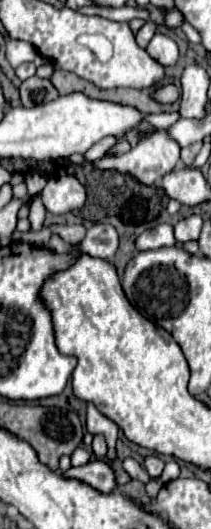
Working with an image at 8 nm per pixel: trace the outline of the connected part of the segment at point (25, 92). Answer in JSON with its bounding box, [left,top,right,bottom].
[20,77,58,107]

